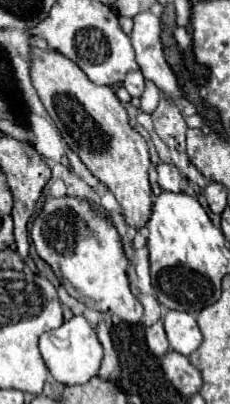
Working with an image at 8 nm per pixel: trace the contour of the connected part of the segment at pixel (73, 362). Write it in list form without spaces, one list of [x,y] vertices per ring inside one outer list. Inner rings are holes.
[[[74,316],[68,322],[64,322],[60,328],[44,332],[40,336],[38,348],[44,358],[44,364],[48,366],[50,374],[54,376],[54,380],[64,386],[86,384],[98,372],[100,362],[102,362],[102,346],[96,338],[94,328],[86,322],[84,316]]]

